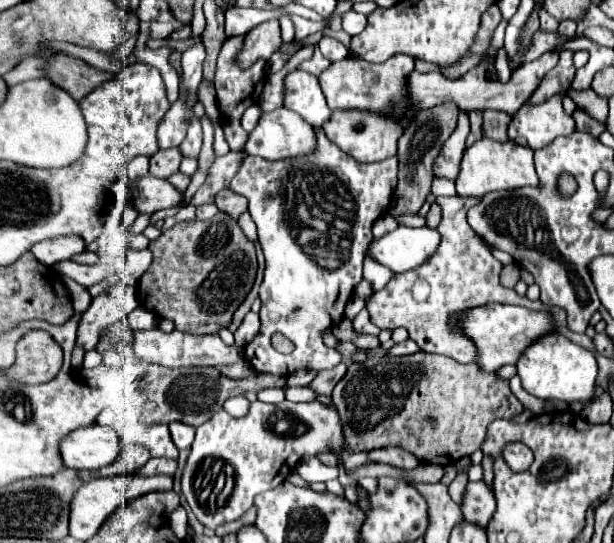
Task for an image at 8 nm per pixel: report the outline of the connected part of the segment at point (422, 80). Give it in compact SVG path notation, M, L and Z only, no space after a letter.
M557 52L544 53L544 55L515 70L508 83L486 79L486 75L484 75L486 63L468 71L466 75L462 75L456 81L446 79L440 71L432 71L426 75L416 71L416 73L412 73L408 87L412 93L412 101L416 105L420 105L420 109L428 109L428 107L434 107L434 105L440 105L446 101L454 101L460 109L468 109L468 111L472 111L472 109L498 109L498 111L506 111L506 113L514 115L522 107L522 103L528 99L528 95L532 95L532 89L536 89L536 85L540 83L540 77L544 77L550 69L554 69L558 61L559 54Z

